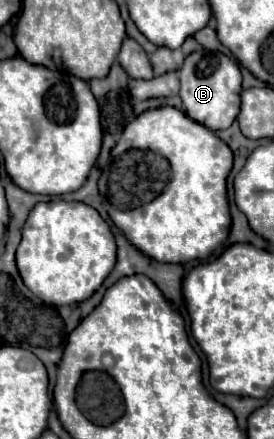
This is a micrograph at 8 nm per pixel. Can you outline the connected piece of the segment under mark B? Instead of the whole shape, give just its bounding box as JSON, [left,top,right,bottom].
[178,49,242,131]

